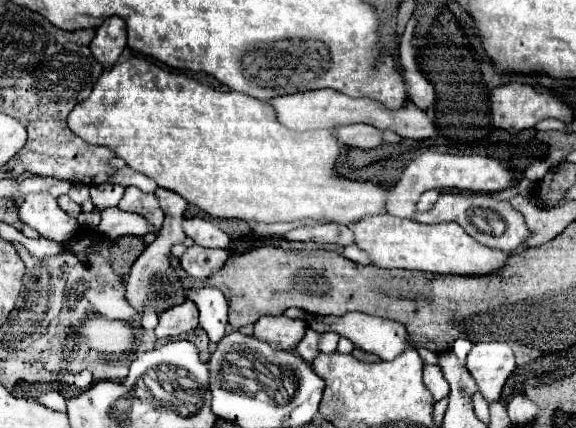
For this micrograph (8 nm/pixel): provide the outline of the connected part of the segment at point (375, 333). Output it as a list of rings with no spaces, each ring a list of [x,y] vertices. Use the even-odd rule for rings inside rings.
[[[289,308],[285,312],[287,318],[299,318],[299,320],[305,320],[307,326],[311,330],[317,330],[319,334],[323,332],[335,332],[343,338],[349,338],[357,348],[365,350],[365,352],[371,352],[371,354],[377,354],[381,360],[393,360],[397,358],[403,350],[409,348],[407,344],[407,332],[401,324],[393,322],[393,320],[383,320],[383,318],[377,318],[377,316],[367,316],[367,314],[361,314],[361,312],[347,312],[343,316],[313,316],[313,314],[307,314],[303,312],[301,308]]]

